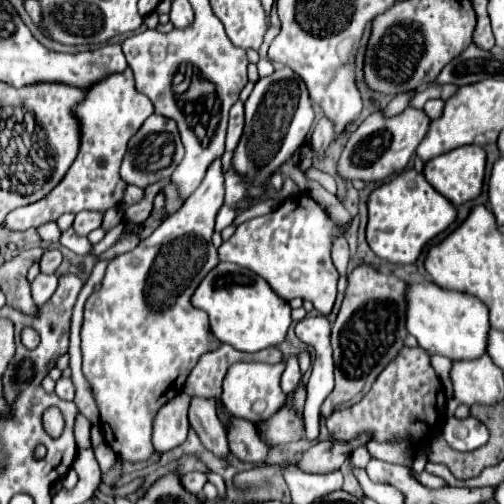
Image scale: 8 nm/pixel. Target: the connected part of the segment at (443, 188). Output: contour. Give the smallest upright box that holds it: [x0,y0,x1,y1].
[424,146,486,206]

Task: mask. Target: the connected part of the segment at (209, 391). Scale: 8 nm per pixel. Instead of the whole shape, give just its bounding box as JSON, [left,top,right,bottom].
[183,344,282,398]

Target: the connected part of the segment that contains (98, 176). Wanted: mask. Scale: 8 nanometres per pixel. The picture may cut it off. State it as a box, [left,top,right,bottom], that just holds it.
[4,68,154,230]

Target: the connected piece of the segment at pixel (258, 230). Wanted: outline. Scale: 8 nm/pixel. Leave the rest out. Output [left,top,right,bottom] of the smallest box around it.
[220,194,350,314]

